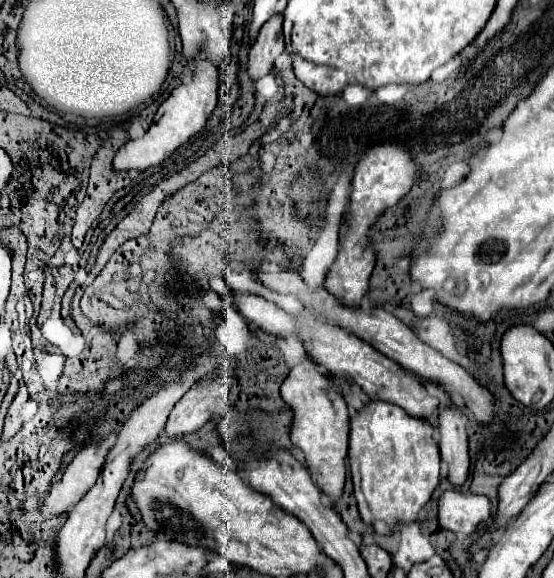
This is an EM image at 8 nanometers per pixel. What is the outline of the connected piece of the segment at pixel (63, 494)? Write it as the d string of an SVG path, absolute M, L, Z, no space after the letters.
M93 445L83 447L67 465L63 479L51 487L47 501L43 503L43 517L69 511L87 493L91 483L95 483L103 459L105 457L97 455L97 449Z

